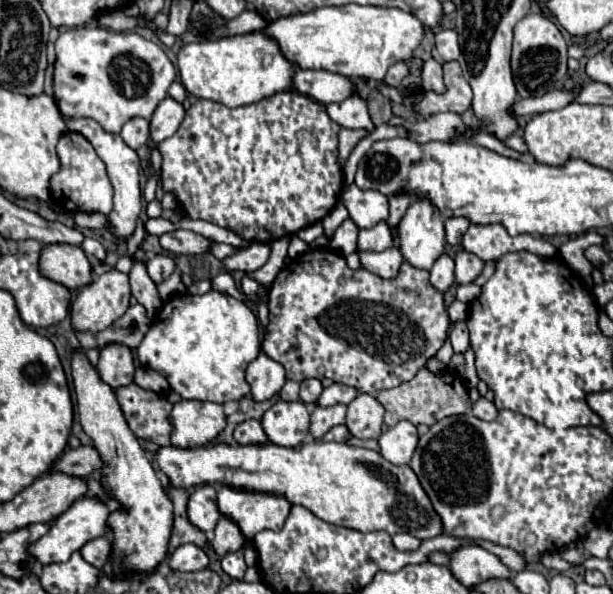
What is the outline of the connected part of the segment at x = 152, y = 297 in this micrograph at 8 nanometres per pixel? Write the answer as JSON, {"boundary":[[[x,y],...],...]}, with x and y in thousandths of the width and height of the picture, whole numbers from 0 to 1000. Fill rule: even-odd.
{"boundary":[[[230,439],[217,443],[210,473],[214,473],[214,497],[240,520],[240,534],[250,537],[256,530],[256,524],[263,520],[263,503],[259,503],[256,480],[243,466],[243,460]]]}

